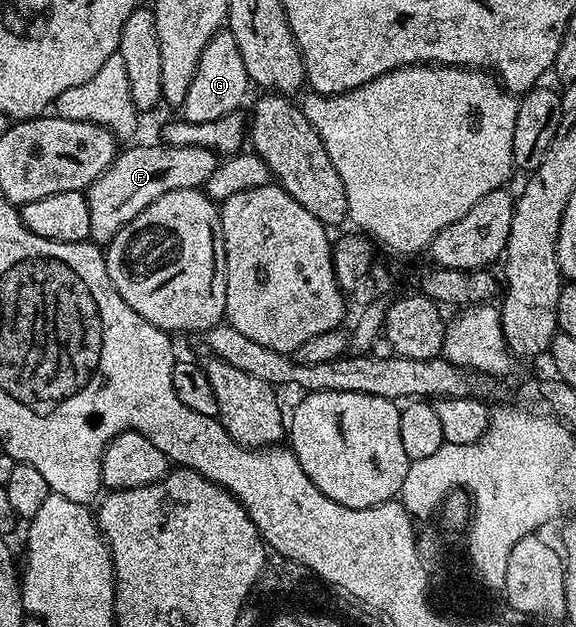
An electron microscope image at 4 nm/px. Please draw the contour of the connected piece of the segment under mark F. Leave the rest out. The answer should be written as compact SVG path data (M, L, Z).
M130 147L119 150L112 165L84 194L88 201L88 213L92 217L90 239L99 245L111 243L120 229L128 225L156 197L176 189L205 188L208 177L216 173L219 156L203 147Z

